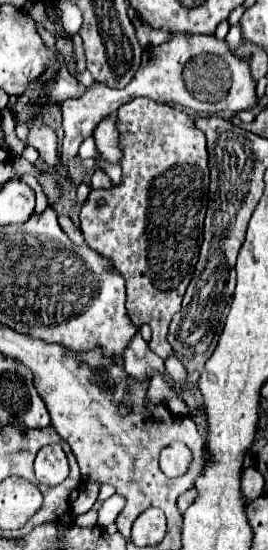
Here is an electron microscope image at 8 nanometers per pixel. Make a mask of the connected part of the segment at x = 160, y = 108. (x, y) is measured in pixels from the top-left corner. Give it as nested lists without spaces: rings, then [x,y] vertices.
[[[133,99],[117,111],[117,131],[121,147],[121,181],[111,189],[91,191],[89,201],[81,209],[81,231],[85,243],[109,257],[115,269],[125,277],[127,283],[127,315],[133,323],[149,323],[153,339],[151,351],[163,359],[173,357],[173,349],[167,343],[167,325],[171,317],[181,309],[181,299],[195,271],[195,257],[199,257],[205,205],[209,193],[209,167],[205,135],[195,127],[193,119],[183,111],[161,105],[149,99]]]

